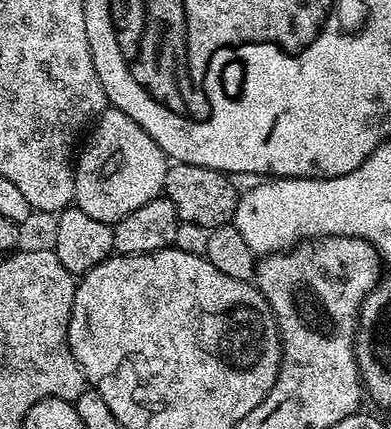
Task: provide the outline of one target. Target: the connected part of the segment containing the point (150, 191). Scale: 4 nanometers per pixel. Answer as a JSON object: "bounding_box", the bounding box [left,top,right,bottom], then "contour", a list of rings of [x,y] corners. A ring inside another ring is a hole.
{"bounding_box":[74,106,170,225],"contour":[[[114,106],[105,107],[91,131],[92,136],[84,152],[82,147],[74,163],[74,203],[82,209],[82,213],[94,217],[94,221],[115,225],[122,217],[134,213],[134,209],[146,205],[151,199],[161,198],[170,160],[154,137],[150,137],[150,133],[138,125],[138,121],[126,117],[126,113]]]}

